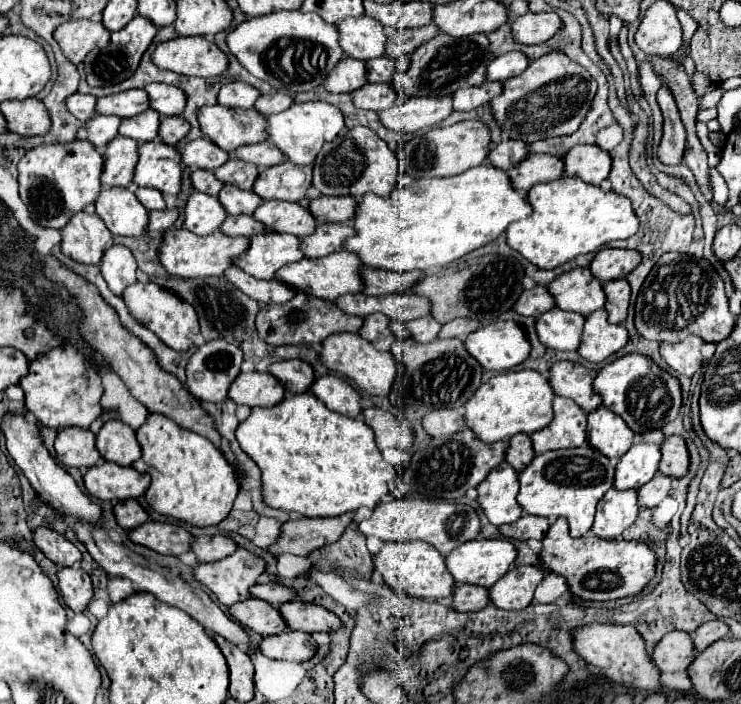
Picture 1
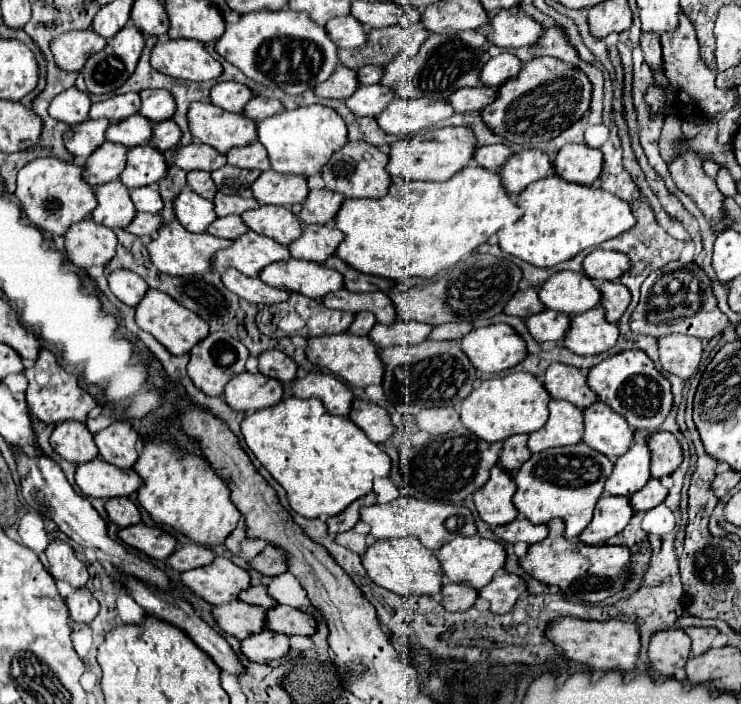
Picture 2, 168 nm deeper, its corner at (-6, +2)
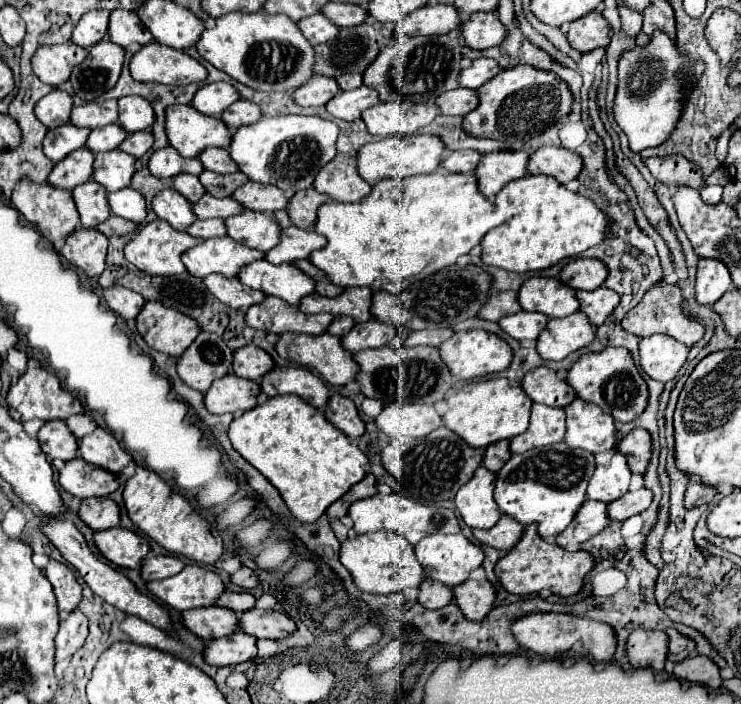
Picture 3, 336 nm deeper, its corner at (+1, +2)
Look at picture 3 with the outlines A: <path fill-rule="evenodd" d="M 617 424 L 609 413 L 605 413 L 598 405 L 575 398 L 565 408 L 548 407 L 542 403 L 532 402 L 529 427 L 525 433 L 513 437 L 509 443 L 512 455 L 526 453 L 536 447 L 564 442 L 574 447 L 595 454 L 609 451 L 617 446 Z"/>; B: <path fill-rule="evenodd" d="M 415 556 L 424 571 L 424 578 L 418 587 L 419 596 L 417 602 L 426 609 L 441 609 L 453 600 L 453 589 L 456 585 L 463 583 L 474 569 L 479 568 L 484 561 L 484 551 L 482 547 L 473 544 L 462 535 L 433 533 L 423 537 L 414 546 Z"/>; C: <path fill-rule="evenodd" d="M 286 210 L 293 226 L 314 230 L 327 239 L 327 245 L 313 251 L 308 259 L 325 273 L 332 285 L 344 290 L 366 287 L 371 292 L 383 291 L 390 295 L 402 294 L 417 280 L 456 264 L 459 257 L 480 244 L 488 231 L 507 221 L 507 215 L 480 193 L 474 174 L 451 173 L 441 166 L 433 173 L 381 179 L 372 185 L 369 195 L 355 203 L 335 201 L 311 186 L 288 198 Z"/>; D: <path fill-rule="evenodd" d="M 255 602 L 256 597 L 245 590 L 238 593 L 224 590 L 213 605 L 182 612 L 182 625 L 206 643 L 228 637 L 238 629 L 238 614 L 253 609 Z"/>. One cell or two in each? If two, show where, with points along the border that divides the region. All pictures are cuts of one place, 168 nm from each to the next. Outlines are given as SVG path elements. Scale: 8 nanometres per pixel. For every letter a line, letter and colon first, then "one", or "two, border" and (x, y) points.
A: two, border (564, 408), (565, 431), (562, 438), (563, 441)
B: two, border (424, 576), (429, 579), (438, 580), (452, 590)
C: two, border (330, 200), (327, 200), (317, 210), (312, 229)
D: two, border (214, 604), (229, 608), (238, 613)

